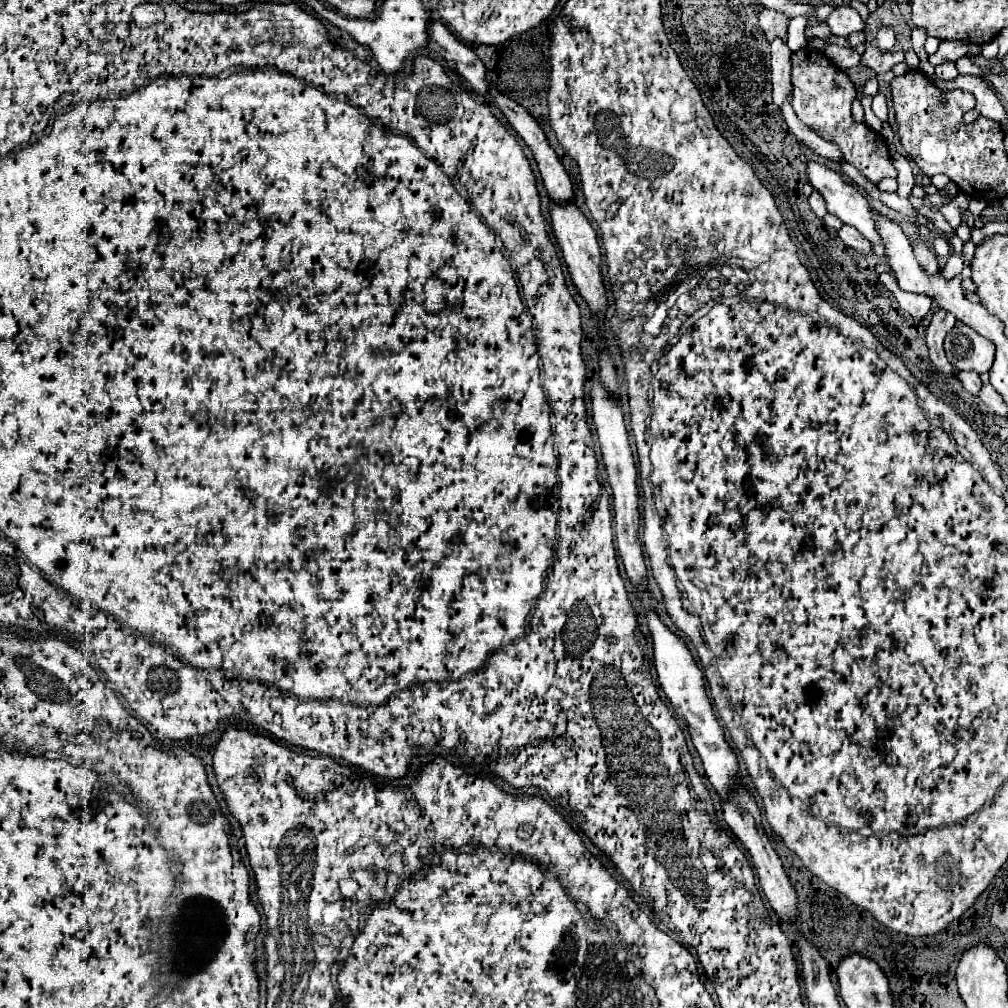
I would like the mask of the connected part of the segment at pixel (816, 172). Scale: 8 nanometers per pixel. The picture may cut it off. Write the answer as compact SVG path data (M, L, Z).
M808 162L806 172L810 184L824 196L830 214L840 218L844 224L858 228L858 232L872 244L884 242L880 240L880 234L876 234L874 210L856 186L848 184L836 170L820 162Z

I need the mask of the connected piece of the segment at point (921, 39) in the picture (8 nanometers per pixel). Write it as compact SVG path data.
M915 27L912 30L911 38L913 44L913 50L917 53L920 61L926 61L928 59L928 54L925 51L924 44L927 39L927 34L925 29Z

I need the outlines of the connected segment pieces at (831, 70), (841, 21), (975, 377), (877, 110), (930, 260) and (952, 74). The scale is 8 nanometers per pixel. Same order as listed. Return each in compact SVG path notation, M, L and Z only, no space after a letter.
M802 48L792 54L792 84L794 84L794 96L792 106L796 116L812 128L818 136L824 140L836 144L854 168L858 168L870 182L878 184L882 178L896 178L896 168L892 166L890 152L886 140L870 130L866 124L858 124L852 120L850 106L856 98L856 88L850 82L848 74L834 66L822 50L814 48Z
M838 6L828 18L826 24L830 26L834 36L848 36L852 32L864 32L866 20L860 18L860 14L850 6Z
M958 372L958 380L962 382L962 386L964 386L970 394L978 396L978 392L980 392L980 388L982 388L980 374L976 374L976 372Z
M878 92L872 100L872 112L882 120L882 122L888 122L888 110L886 110L886 98L884 94Z
M914 242L912 248L914 248L916 260L922 264L922 268L924 268L928 274L936 274L936 272L938 272L938 262L936 262L936 256L928 250L928 246L922 244L922 242Z
M944 62L940 66L936 66L936 78L938 80L944 80L944 82L950 82L950 80L956 80L956 76L959 72L954 62Z

